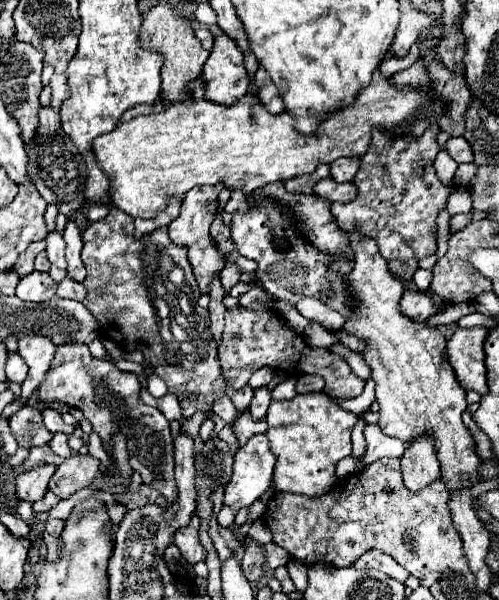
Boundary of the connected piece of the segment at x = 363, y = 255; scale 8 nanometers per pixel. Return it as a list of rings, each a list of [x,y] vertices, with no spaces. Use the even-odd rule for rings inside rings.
[[[349,234],[349,240],[355,250],[355,268],[347,280],[343,280],[343,276],[339,276],[339,262],[333,260],[331,286],[335,286],[335,298],[323,298],[323,302],[347,316],[343,326],[347,332],[367,340],[363,358],[371,366],[373,380],[377,382],[377,402],[381,406],[379,428],[383,434],[399,438],[407,446],[419,436],[431,436],[441,464],[441,480],[449,492],[481,482],[481,460],[475,452],[475,440],[461,420],[461,414],[467,408],[465,390],[459,386],[451,364],[443,356],[447,344],[445,336],[437,328],[417,324],[403,316],[399,310],[403,284],[389,272],[387,260],[383,260],[377,246],[367,242],[367,238]],[[343,284],[347,284],[347,290],[355,300],[353,308],[345,306]]]

